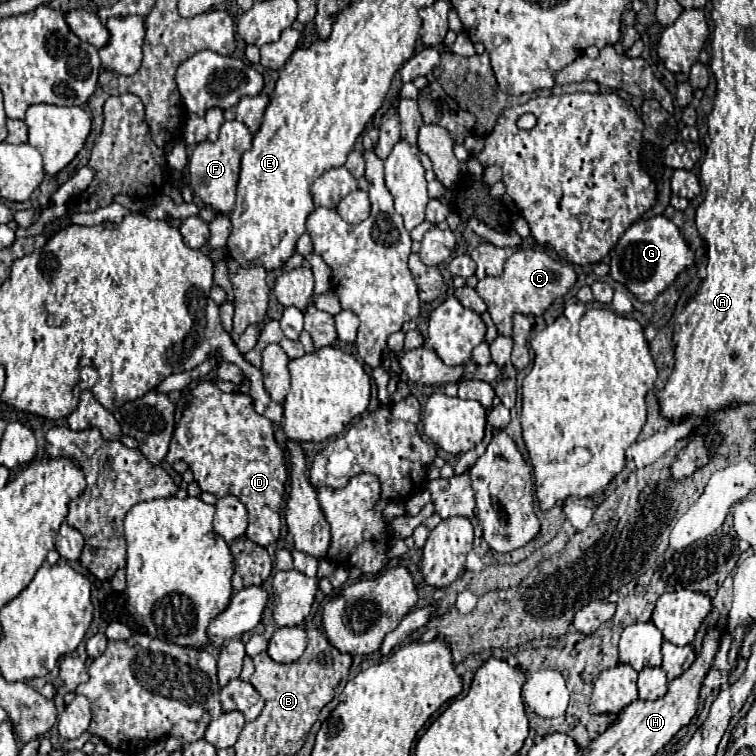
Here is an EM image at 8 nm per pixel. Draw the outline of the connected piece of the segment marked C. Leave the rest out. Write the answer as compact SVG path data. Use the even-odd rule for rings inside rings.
M517 249L507 261L505 261L505 271L501 277L485 277L479 281L477 285L477 293L479 297L487 303L487 311L493 319L493 323L497 325L499 335L511 337L511 317L515 313L523 313L523 315L543 315L545 309L557 299L563 297L571 287L575 285L575 271L571 267L571 263L565 261L557 261L551 259L545 251L537 251L537 249Z

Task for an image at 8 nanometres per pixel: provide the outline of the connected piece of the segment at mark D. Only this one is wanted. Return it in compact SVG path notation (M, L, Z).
M199 383L187 393L187 401L189 407L181 413L165 461L187 461L199 487L219 499L225 495L239 497L249 511L245 535L263 547L275 543L281 527L279 513L287 483L287 467L283 449L273 435L273 423L257 415L251 395L225 393L217 385Z

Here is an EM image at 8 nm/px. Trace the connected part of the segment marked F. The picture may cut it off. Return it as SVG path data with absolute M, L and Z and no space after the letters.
M225 121L219 131L219 139L215 143L199 143L189 159L189 187L201 197L201 201L219 211L221 215L229 215L235 207L235 191L239 181L239 163L241 155L251 147L251 131L239 121Z

